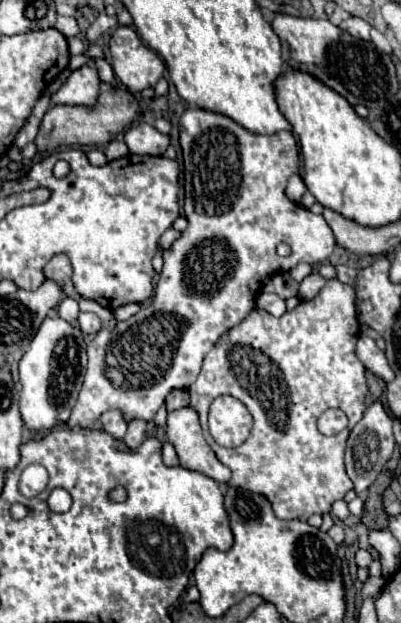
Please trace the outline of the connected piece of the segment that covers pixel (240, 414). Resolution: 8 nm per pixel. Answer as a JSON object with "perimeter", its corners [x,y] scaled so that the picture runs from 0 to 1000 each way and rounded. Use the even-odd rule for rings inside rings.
{"perimeter":[[[561,632],[526,645],[521,693],[546,716],[586,719],[606,713],[611,703],[621,700],[626,684],[631,684],[631,671],[601,642]]]}

